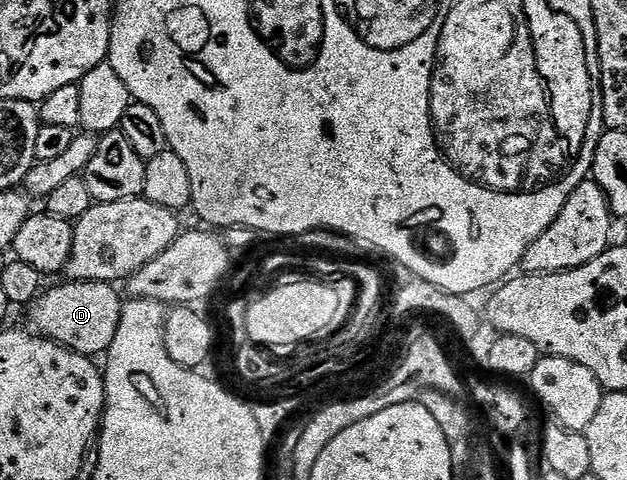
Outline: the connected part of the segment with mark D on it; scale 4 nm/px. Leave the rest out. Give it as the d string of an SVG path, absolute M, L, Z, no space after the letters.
M65 280L62 286L53 286L48 290L49 287L32 303L32 329L40 337L50 338L76 354L101 356L108 352L115 340L115 331L119 329L123 305L123 298L117 295L118 287L108 282Z

